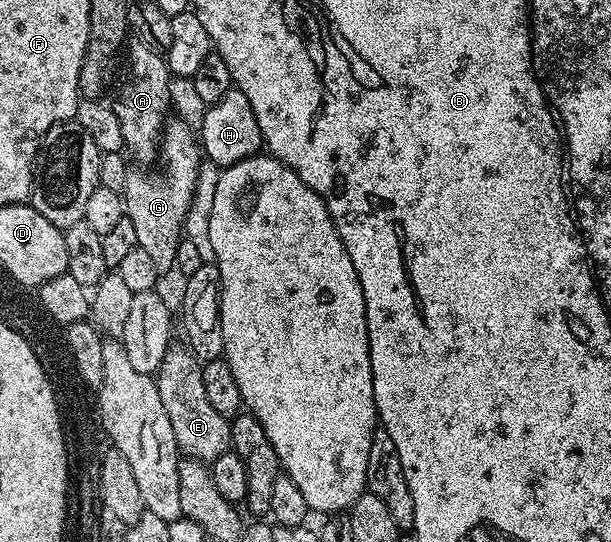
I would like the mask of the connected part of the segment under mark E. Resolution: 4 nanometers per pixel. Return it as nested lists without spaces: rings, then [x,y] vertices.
[[[171,346],[155,373],[159,398],[163,398],[163,406],[167,409],[167,418],[171,418],[171,430],[175,430],[175,442],[178,453],[190,460],[202,460],[212,465],[215,458],[230,451],[230,421],[219,410],[211,407],[210,400],[203,387],[202,361],[198,360],[188,347]]]

